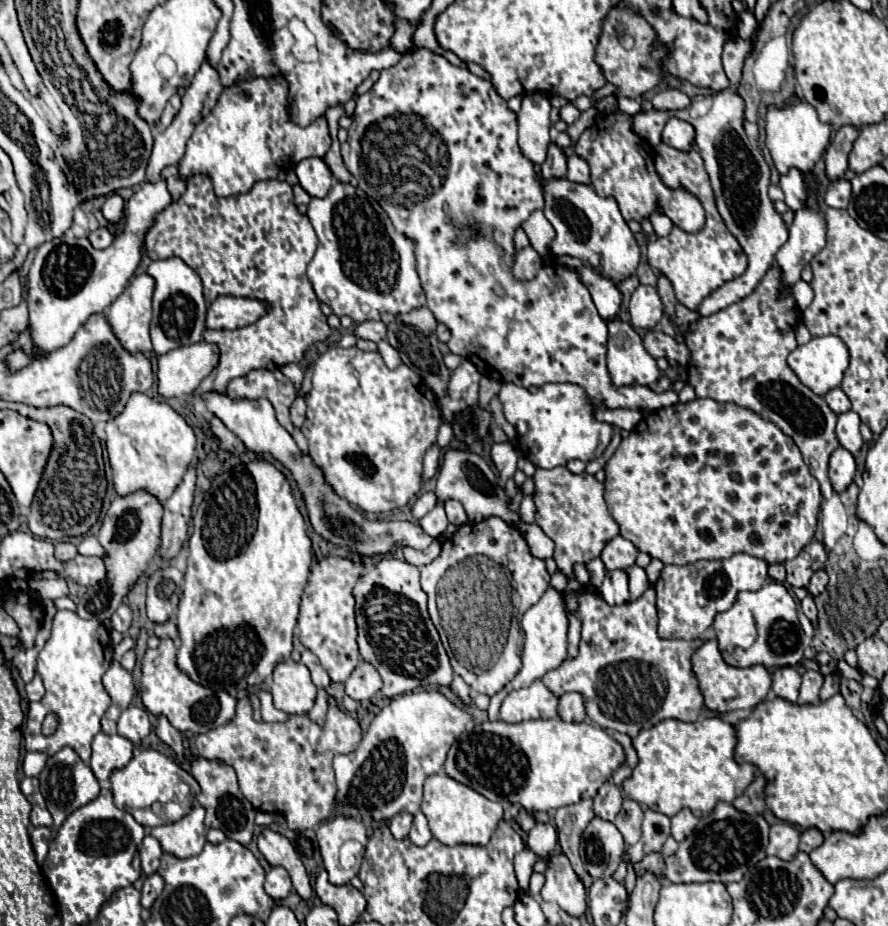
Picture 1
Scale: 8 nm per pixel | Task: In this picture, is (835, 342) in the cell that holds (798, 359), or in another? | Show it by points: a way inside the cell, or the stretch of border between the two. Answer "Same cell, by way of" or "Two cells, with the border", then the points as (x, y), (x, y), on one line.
Same cell, by way of (810, 358), (820, 353)

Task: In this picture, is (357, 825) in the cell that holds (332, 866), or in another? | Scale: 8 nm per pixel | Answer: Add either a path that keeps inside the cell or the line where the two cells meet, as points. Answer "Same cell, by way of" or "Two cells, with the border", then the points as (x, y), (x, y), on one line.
Same cell, by way of (331, 851), (335, 835)

